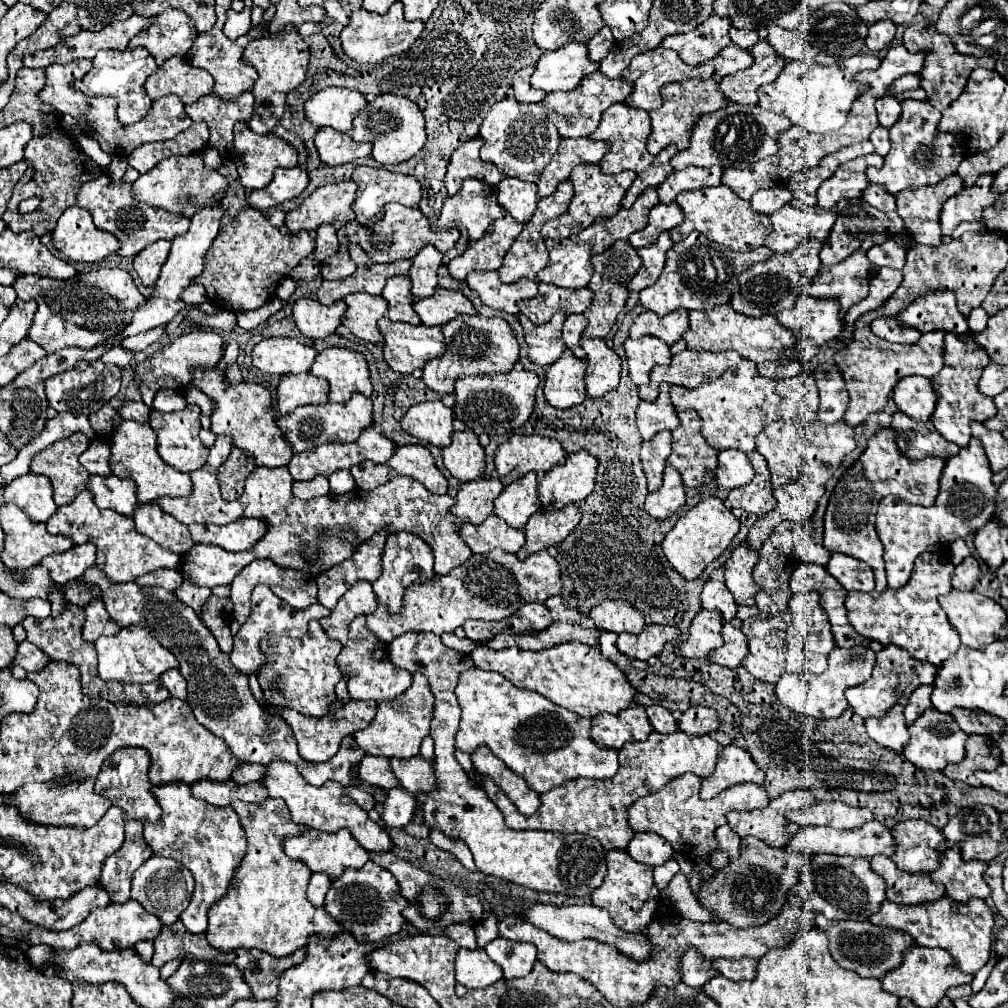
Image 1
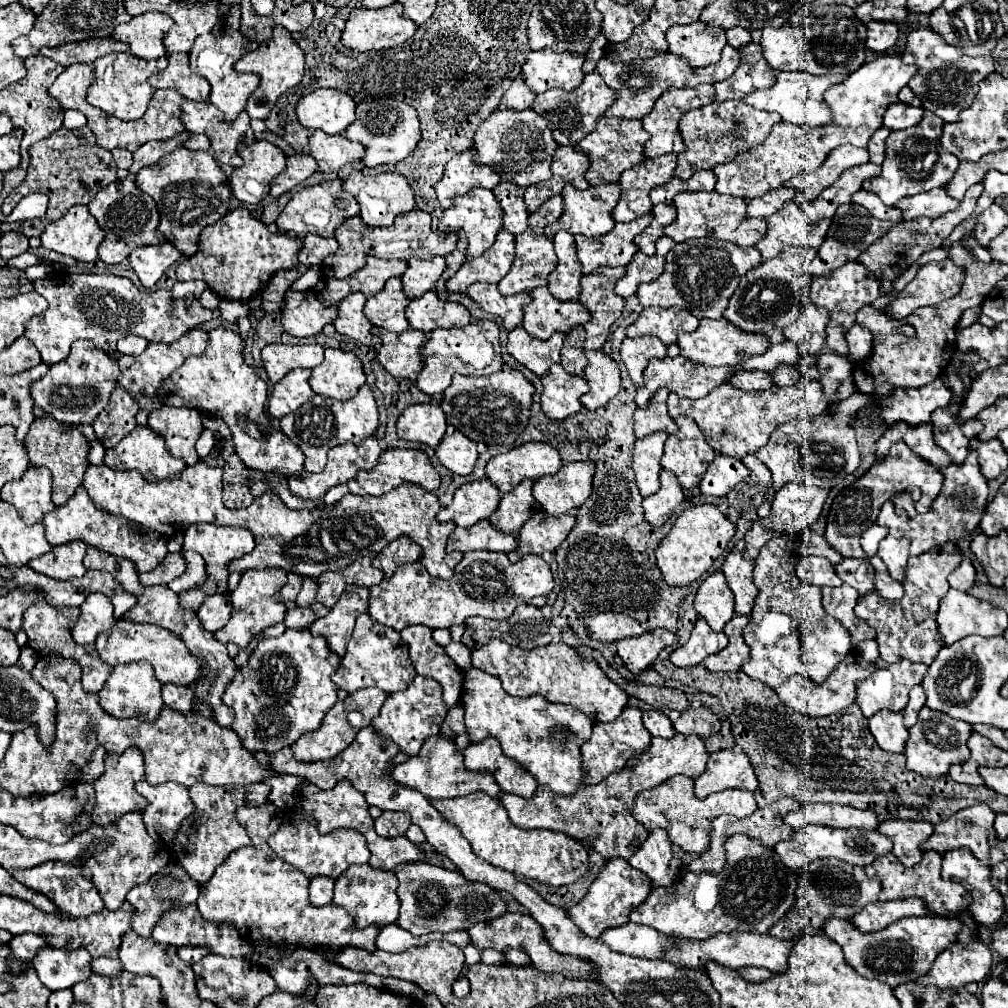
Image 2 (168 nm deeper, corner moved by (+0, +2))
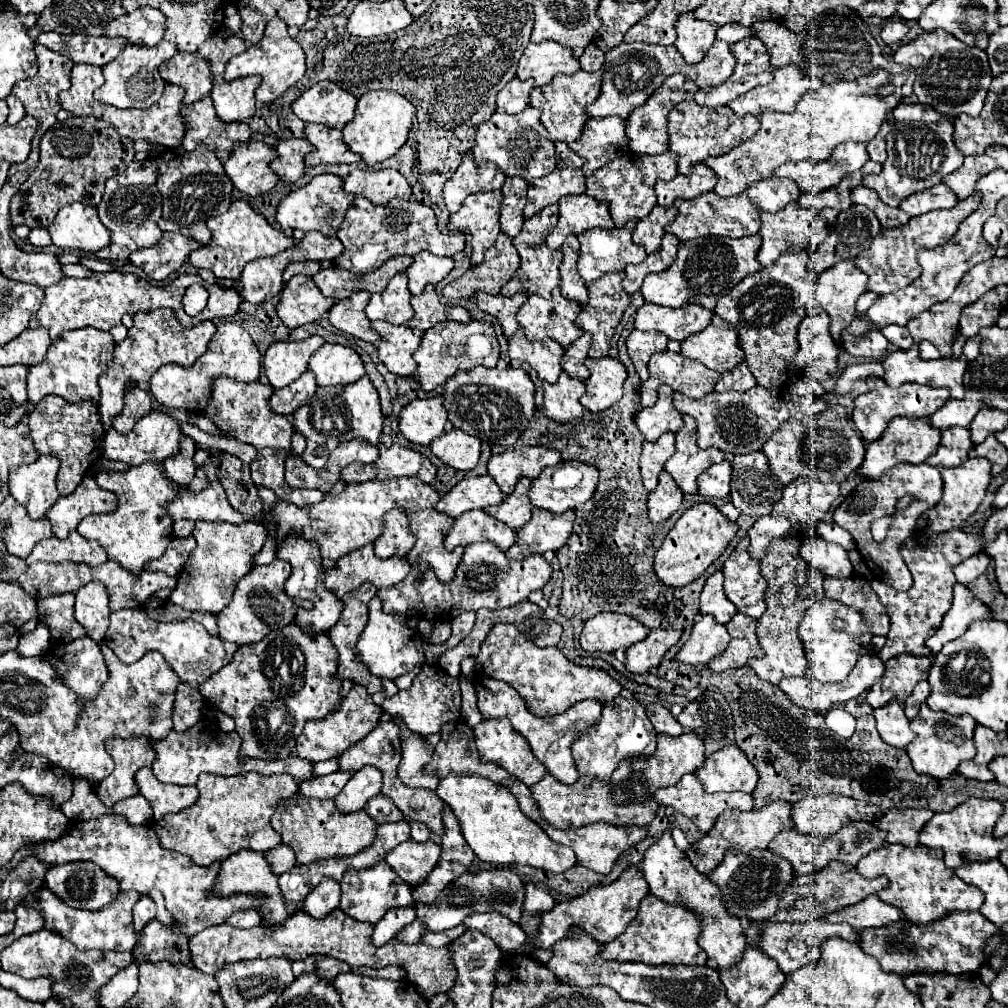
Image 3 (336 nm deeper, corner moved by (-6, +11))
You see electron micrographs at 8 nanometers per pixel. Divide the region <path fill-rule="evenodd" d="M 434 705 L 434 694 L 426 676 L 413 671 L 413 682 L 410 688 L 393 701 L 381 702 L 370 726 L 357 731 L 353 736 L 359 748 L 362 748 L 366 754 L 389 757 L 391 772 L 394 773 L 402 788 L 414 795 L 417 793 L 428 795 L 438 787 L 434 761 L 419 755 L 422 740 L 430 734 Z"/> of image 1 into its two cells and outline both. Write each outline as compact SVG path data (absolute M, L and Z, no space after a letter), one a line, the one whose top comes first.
M413 671L413 682L405 693L393 701L378 705L374 720L367 729L354 733L354 739L363 752L372 756L410 759L420 754L422 740L430 734L434 718L434 694L425 675Z
M422 755L410 759L390 758L391 772L394 773L402 788L416 795L434 792L438 787L434 773L434 761Z

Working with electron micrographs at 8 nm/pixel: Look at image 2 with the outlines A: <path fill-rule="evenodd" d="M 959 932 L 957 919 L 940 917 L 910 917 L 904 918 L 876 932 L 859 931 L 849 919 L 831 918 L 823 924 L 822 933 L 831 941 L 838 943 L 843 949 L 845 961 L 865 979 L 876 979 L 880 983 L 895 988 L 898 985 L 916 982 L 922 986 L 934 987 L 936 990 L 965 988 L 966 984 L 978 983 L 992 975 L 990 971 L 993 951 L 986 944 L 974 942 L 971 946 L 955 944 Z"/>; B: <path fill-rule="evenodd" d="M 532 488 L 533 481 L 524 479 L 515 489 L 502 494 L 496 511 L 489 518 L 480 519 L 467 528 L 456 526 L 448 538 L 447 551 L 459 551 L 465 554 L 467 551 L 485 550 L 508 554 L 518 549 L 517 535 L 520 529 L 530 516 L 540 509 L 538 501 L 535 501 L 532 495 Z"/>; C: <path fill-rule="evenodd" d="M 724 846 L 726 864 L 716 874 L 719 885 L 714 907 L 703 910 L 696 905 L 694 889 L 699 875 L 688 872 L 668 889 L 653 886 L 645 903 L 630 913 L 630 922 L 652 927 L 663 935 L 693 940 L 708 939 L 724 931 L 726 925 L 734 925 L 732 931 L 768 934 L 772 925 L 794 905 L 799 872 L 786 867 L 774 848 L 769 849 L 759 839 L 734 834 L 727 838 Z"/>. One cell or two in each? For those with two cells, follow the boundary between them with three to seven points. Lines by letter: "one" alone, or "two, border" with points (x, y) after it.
A: two, border (953, 943), (944, 948), (935, 957), (926, 972), (914, 981)
B: two, border (489, 518), (497, 528), (516, 535)
C: one

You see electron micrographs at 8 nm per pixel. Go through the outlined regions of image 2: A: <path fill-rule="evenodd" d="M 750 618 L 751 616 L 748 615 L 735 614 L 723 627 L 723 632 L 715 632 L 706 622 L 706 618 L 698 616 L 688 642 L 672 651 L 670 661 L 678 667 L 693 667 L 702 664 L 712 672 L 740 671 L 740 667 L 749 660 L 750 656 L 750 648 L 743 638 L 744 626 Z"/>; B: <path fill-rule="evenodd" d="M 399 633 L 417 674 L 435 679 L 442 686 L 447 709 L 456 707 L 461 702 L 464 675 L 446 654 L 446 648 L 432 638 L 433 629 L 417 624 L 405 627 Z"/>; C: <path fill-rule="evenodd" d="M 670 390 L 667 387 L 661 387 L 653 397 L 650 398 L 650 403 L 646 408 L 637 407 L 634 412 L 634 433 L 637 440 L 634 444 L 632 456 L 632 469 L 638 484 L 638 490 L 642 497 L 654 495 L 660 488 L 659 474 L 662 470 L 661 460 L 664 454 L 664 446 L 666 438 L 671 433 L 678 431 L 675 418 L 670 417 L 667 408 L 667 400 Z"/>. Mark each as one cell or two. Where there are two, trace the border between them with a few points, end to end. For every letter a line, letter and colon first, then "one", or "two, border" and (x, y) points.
A: two, border (723, 631), (727, 643), (720, 650), (710, 654), (702, 663)
B: one
C: two, border (668, 434), (664, 430), (658, 430), (637, 439)

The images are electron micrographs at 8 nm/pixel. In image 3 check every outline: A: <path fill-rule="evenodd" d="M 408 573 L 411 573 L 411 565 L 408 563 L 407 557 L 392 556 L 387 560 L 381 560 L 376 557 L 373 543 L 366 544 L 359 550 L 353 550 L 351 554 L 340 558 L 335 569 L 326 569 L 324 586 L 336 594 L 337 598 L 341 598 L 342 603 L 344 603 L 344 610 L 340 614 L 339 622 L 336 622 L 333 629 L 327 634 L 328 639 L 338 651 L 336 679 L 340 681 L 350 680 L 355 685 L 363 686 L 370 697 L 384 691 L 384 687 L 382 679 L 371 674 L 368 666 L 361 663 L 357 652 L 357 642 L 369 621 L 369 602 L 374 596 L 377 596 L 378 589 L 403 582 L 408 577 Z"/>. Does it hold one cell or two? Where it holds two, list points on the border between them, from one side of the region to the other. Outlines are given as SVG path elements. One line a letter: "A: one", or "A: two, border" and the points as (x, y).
A: two, border (377, 589), (370, 582), (365, 582), (355, 589), (351, 589), (341, 598)

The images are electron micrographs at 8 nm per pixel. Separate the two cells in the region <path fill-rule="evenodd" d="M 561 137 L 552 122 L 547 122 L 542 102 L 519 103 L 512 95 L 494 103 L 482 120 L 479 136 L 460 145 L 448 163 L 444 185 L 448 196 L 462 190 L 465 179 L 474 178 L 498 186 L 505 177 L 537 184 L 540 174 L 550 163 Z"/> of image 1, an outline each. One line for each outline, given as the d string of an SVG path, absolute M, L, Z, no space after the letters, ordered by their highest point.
M512 95L490 107L480 125L479 137L483 140L480 158L494 163L505 177L535 184L552 160L561 140L556 126L547 122L546 109L542 102L519 103Z
M478 136L465 141L452 153L444 177L448 196L458 194L462 190L463 182L468 178L479 179L492 186L498 186L499 181L505 179L504 173L501 173L494 163L480 158L482 144L482 137Z

